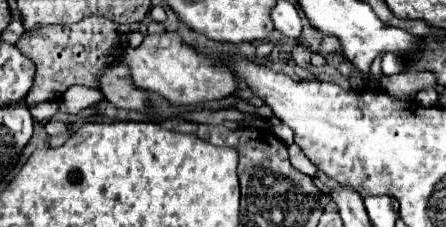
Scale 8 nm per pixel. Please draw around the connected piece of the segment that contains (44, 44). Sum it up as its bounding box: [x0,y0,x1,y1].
[17,16,119,108]

